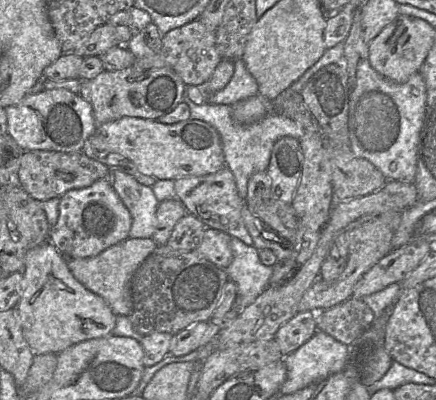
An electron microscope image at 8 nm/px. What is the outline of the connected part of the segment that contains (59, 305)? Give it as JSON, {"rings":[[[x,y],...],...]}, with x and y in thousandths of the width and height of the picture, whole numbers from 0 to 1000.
{"rings":[[[115,605],[71,623],[57,643],[50,675],[53,725],[37,765],[55,848],[80,885],[133,885],[156,868],[257,835],[266,788],[225,738],[197,723],[161,680],[147,643]]]}

